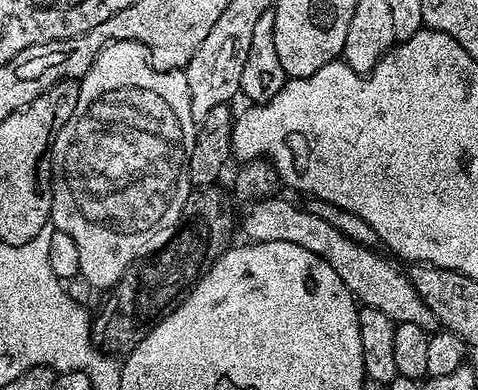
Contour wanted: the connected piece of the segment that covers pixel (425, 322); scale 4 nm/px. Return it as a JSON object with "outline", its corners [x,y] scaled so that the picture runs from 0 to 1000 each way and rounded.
{"outline":[[[586,508],[540,510],[517,533],[510,592],[521,615],[540,623],[607,618],[607,628],[632,628],[632,638],[649,638],[649,649],[674,659],[674,669],[682,669],[682,679],[690,679],[690,690],[715,710],[715,731],[732,741],[747,779],[774,792],[799,792],[799,803],[808,803],[808,813],[816,813],[826,831],[874,833],[897,854],[914,846],[912,813],[900,782],[891,782],[891,772],[883,772],[883,762],[874,762],[862,738],[851,692],[835,695],[810,651],[793,654],[793,641],[732,618],[732,608],[707,597],[707,587],[699,587],[699,577],[688,569],[674,567],[674,556],[649,546],[634,528],[617,531],[603,510]]]}

